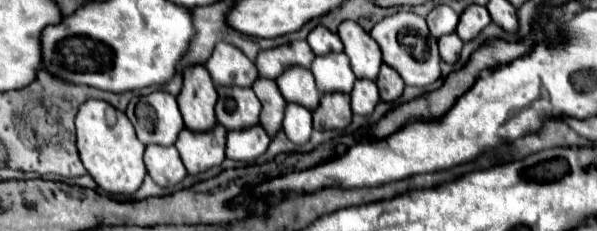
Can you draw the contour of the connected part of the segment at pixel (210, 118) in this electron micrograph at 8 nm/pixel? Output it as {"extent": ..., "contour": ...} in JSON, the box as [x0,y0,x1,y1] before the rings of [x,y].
{"extent":[178,65,216,131],"contour":[[[204,65],[186,67],[182,71],[182,91],[178,95],[178,107],[186,127],[192,131],[212,129],[216,123],[216,101],[216,85],[208,69]]]}

